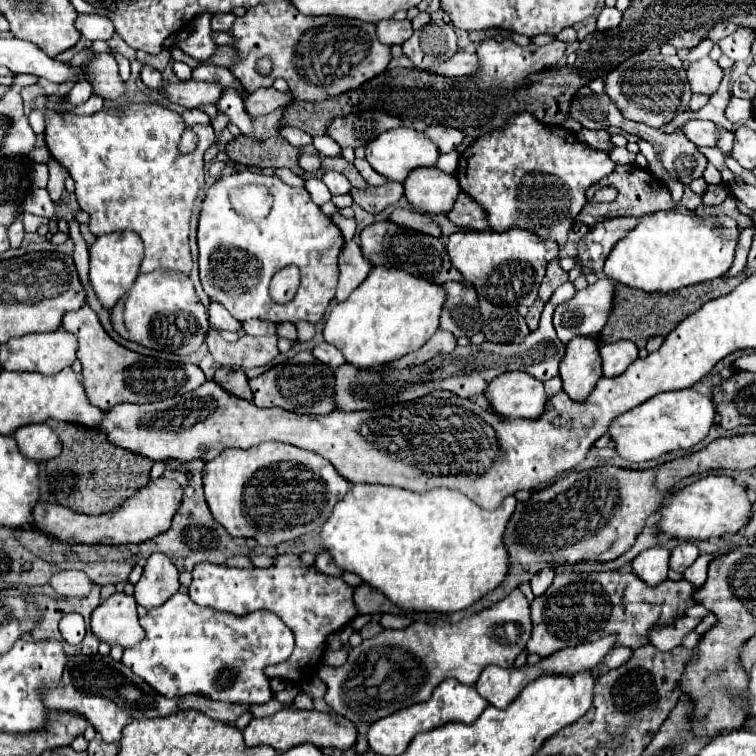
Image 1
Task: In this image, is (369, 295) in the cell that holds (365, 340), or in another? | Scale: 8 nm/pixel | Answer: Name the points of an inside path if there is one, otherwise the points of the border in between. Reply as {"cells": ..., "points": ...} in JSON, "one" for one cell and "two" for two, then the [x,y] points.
{"cells":"one","points":[[367,318]]}

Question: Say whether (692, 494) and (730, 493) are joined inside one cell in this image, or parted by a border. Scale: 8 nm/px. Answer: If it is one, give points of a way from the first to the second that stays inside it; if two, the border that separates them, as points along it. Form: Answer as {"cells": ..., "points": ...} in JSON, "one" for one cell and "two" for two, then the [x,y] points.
{"cells":"one","points":[[710,484]]}

